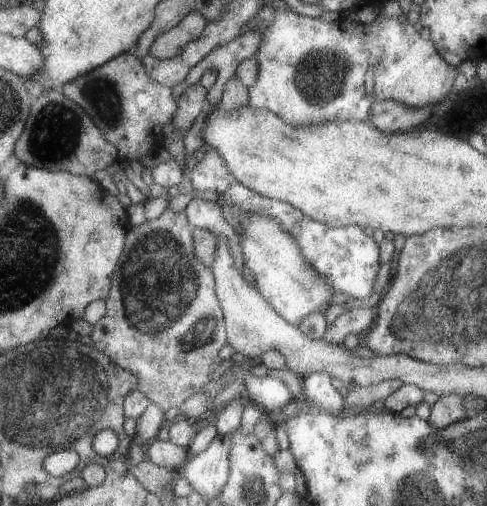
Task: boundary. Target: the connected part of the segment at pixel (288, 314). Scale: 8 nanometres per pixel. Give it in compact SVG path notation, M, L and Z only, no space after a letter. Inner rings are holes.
M251 214L242 225L240 240L242 241L246 266L256 277L256 286L265 296L265 299L270 301L271 305L274 305L274 308L289 323L301 326L314 311L325 313L322 310L325 310L329 301L335 297L336 289L325 276L314 269L309 260L306 261L297 238L289 233L289 230L279 220L261 214Z

